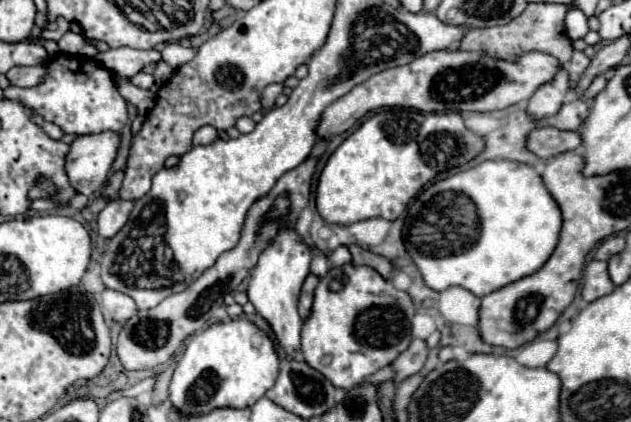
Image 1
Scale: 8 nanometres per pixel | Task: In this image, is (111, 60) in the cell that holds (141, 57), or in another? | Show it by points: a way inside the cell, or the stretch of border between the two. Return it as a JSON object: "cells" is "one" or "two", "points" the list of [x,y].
{"cells":"one","points":[[123,55]]}

